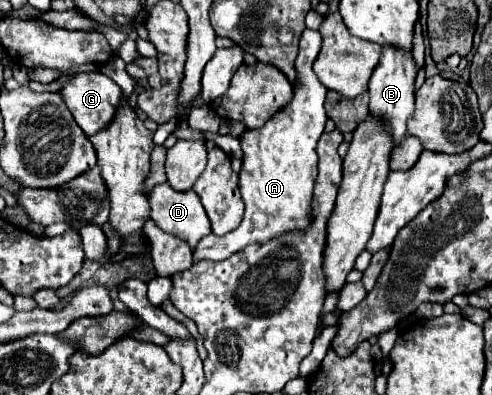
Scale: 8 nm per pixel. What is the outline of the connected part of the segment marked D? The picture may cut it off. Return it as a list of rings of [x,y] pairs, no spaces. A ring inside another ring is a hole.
[[[157,184],[149,194],[149,202],[153,222],[163,232],[185,240],[191,250],[203,236],[211,234],[209,218],[193,190],[175,192],[169,184]]]

